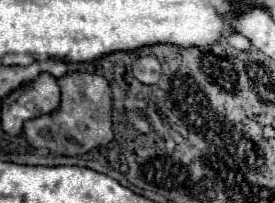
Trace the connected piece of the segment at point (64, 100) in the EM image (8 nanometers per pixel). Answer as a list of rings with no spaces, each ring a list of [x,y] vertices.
[[[71,72],[57,82],[61,86],[61,104],[55,112],[39,116],[37,128],[33,128],[33,120],[25,122],[23,134],[27,142],[33,148],[47,148],[57,156],[83,156],[93,148],[107,146],[113,140],[113,100],[109,82],[89,72]]]

